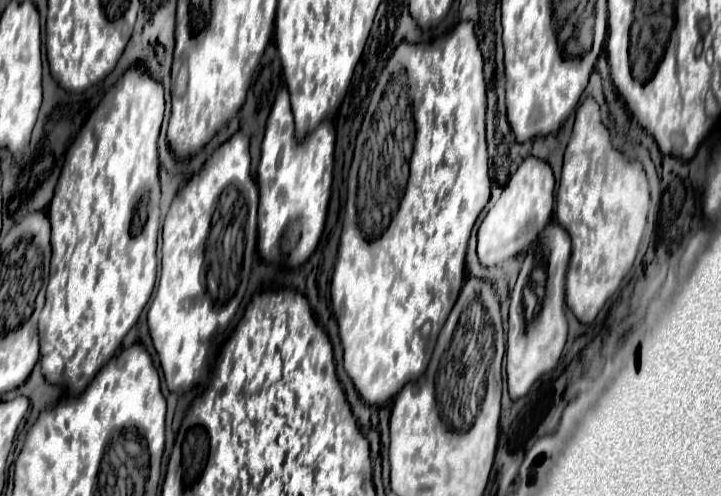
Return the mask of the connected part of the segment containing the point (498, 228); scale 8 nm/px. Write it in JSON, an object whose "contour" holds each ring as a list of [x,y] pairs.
{"contour":[[[536,157],[524,159],[518,171],[510,177],[498,203],[488,211],[488,215],[480,223],[478,257],[484,267],[502,265],[528,249],[528,245],[538,237],[540,229],[544,229],[544,225],[548,225],[552,219],[554,185],[556,181],[546,161],[540,161]]]}

